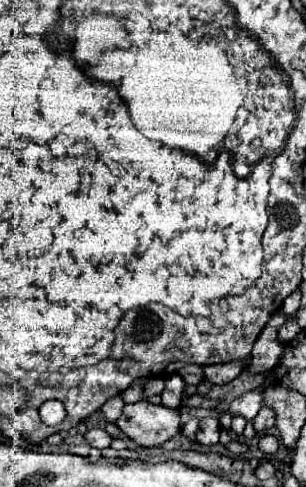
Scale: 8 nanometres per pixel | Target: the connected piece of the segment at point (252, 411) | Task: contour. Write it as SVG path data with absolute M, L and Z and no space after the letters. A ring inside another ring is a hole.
M261 388L251 390L243 396L239 396L237 400L233 400L229 404L229 414L231 416L243 416L245 420L253 420L261 408Z

